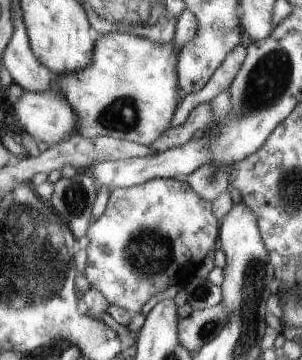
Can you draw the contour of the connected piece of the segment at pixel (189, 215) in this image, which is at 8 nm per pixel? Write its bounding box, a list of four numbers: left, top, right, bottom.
[83,177,219,315]

